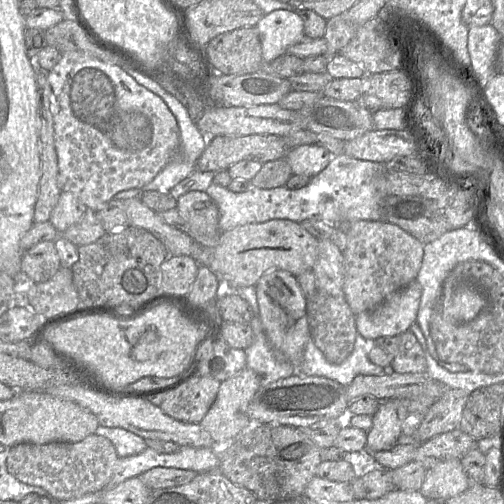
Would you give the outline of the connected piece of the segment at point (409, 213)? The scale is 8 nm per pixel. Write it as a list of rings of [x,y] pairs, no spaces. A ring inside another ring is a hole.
[[[386,196],[380,201],[380,220],[394,224],[427,244],[449,231],[435,200],[418,196]]]

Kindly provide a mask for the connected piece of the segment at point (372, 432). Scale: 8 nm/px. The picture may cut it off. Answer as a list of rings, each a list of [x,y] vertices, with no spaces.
[[[404,399],[381,401],[373,416],[372,427],[368,431],[366,450],[373,454],[396,445],[402,435],[402,423],[408,414]]]

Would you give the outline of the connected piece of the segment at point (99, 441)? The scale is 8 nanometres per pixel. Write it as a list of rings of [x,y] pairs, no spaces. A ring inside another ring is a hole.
[[[91,434],[76,443],[21,443],[9,448],[7,472],[22,483],[37,486],[58,500],[71,500],[104,488],[110,481],[118,455],[105,437]]]

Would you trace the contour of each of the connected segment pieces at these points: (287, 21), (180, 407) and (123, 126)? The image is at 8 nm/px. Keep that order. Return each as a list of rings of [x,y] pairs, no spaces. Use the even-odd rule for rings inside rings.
[[[274,10],[264,15],[256,25],[259,31],[262,59],[269,63],[304,37],[304,24],[294,11]]]
[[[197,373],[188,382],[168,392],[159,406],[166,415],[184,422],[200,424],[214,403],[221,382]]]
[[[65,52],[62,53],[57,65],[48,72],[48,81],[52,89],[52,116],[59,187],[61,191],[69,191],[76,195],[88,209],[97,211],[112,200],[118,192],[141,188],[152,181],[168,163],[177,157],[177,151],[180,146],[180,130],[175,116],[159,96],[138,84],[136,80],[122,68],[116,65],[109,65],[84,52]]]

